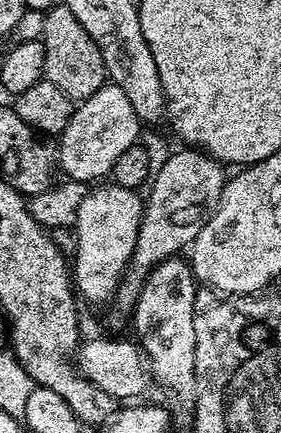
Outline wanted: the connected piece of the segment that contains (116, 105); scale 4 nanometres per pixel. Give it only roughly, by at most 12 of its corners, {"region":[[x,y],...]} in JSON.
{"region":[[105,84],[58,135],[73,182],[111,175],[137,145],[141,120],[126,92]]}

